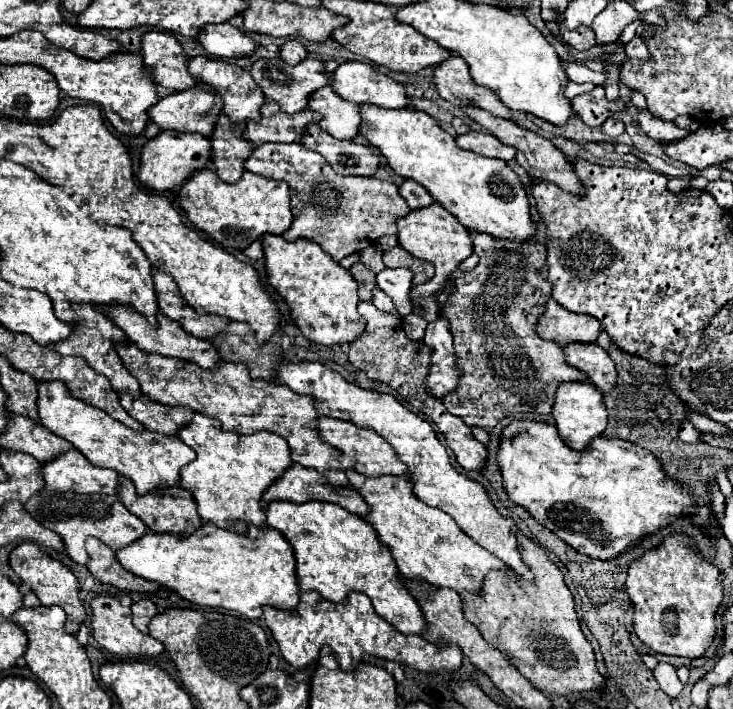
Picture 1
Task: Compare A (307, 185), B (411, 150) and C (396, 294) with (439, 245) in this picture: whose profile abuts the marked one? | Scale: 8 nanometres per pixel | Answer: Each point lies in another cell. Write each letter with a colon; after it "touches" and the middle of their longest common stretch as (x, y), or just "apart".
A: touches (400, 218)
B: touches (452, 214)
C: touches (408, 291)

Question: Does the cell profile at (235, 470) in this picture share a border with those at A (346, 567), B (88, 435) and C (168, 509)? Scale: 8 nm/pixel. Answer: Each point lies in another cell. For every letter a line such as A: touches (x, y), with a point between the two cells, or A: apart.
A: touches (266, 517)
B: touches (189, 461)
C: touches (194, 501)

